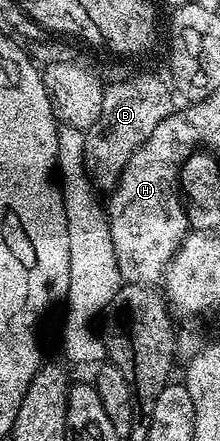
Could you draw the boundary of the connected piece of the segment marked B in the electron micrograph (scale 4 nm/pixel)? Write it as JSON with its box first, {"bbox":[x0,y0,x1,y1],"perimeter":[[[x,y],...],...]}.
{"bbox":[84,72,174,189],"perimeter":[[[140,72],[105,87],[102,114],[84,137],[84,168],[97,189],[114,189],[134,152],[146,142],[154,128],[173,113],[174,92],[169,81],[165,77],[164,80],[152,72]]]}

